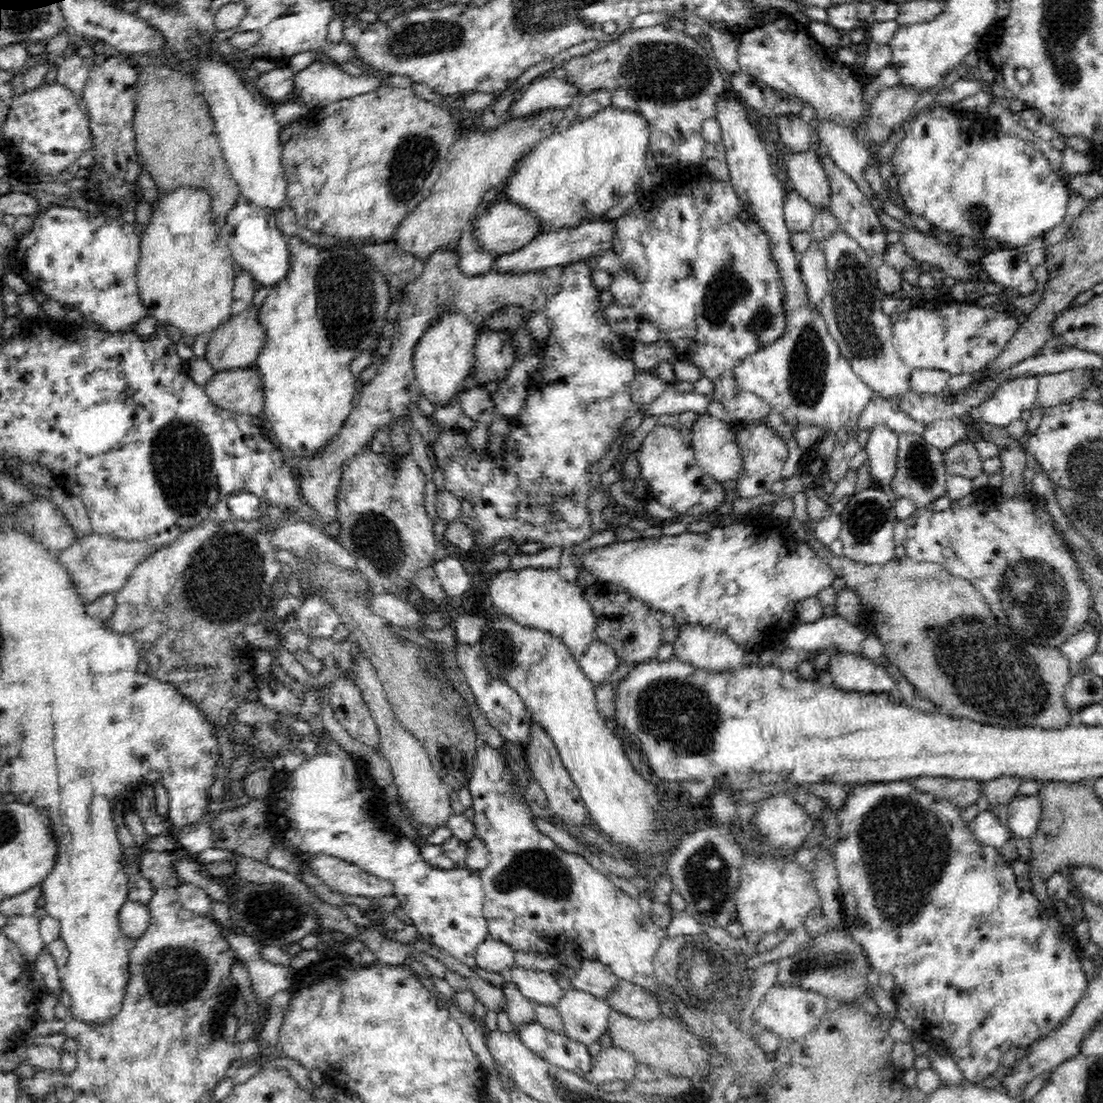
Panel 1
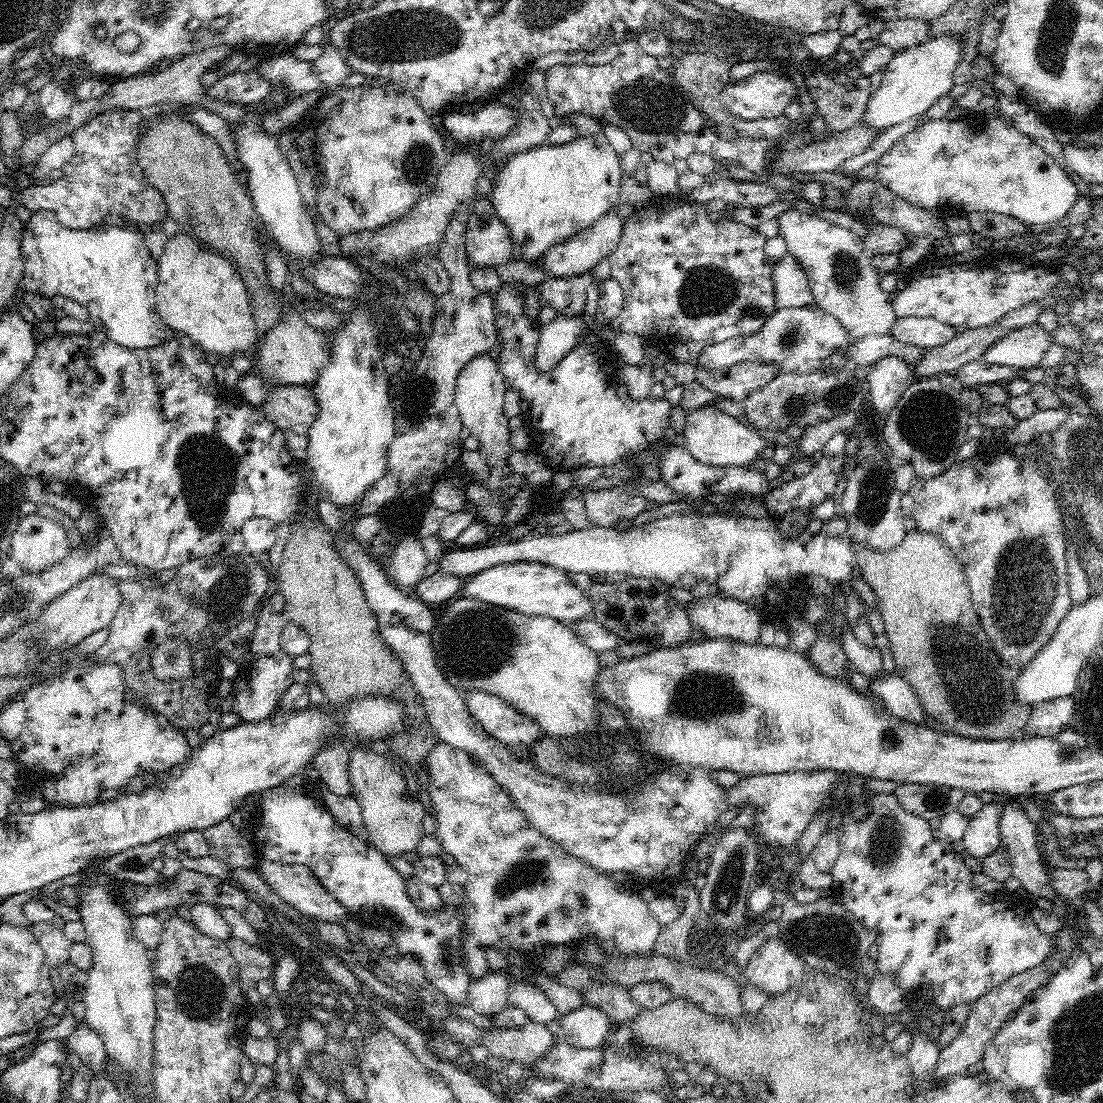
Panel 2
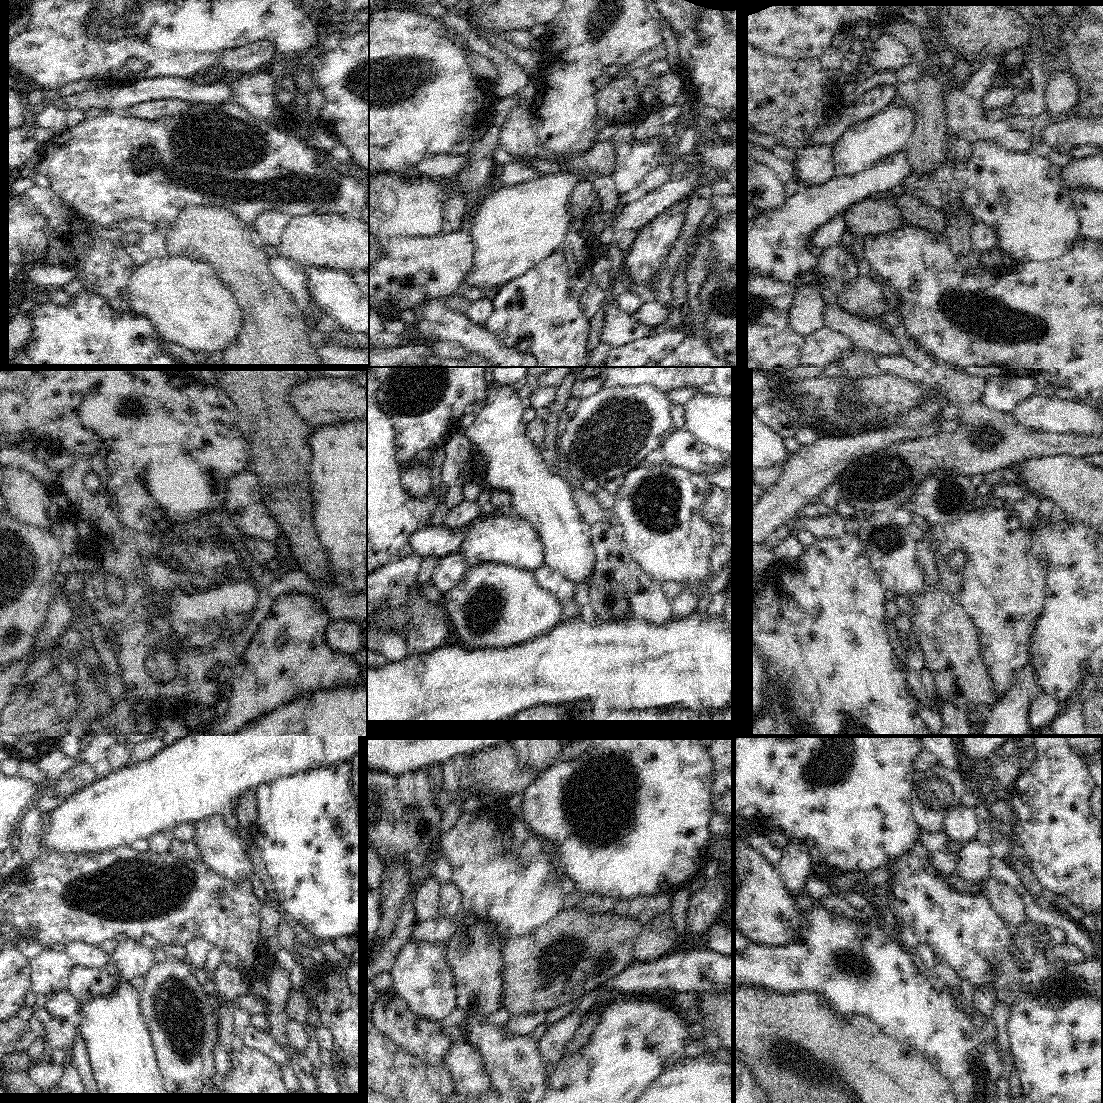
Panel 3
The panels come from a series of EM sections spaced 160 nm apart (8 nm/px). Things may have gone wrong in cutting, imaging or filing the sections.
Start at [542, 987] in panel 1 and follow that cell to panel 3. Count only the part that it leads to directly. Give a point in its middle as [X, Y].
[473, 952]

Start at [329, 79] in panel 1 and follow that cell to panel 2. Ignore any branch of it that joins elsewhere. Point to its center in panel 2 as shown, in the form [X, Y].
[284, 70]

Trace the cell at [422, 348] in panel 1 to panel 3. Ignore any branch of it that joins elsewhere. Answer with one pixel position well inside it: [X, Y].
[498, 428]

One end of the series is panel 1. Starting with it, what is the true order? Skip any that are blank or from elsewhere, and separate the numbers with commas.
1, 2, 3

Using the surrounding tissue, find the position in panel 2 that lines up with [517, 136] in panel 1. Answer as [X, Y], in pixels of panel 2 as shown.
[511, 145]

